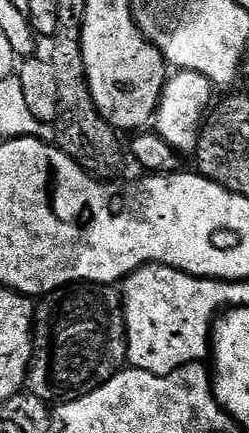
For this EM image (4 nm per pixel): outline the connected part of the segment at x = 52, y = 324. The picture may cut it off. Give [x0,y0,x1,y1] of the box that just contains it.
[25,283,127,402]

